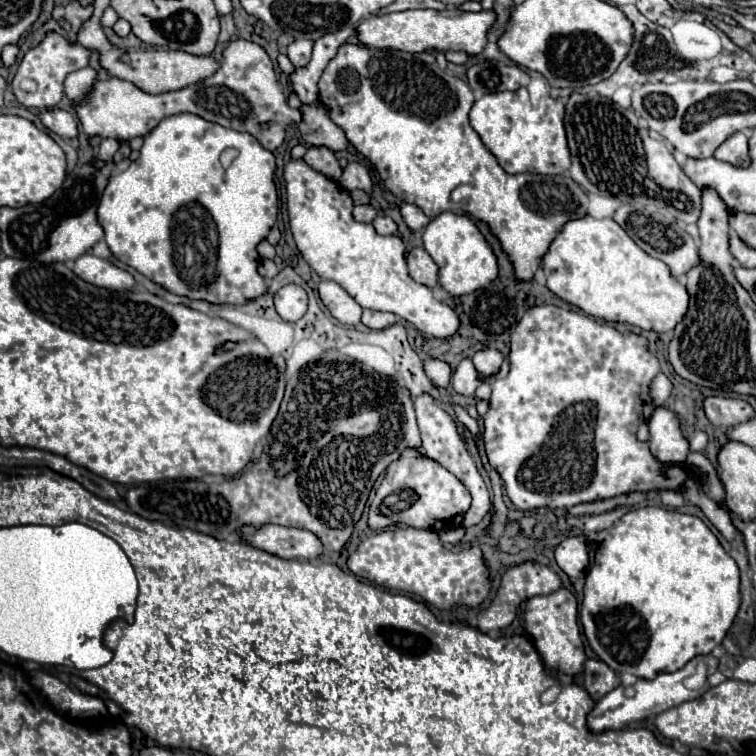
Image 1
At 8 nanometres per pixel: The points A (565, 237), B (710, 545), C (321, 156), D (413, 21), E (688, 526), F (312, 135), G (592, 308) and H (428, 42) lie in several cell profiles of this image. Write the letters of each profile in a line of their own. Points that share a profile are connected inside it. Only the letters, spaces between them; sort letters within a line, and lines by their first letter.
A G
B E
C
D H
F

